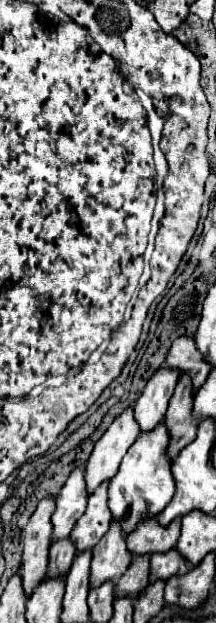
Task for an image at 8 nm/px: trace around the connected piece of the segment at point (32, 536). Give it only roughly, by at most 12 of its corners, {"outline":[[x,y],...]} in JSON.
{"outline":[[45,498],[29,518],[23,538],[21,580],[29,598],[45,580],[49,558],[49,514]]}

